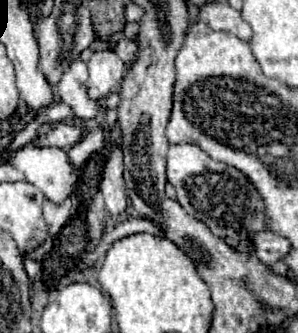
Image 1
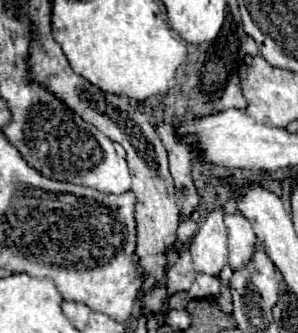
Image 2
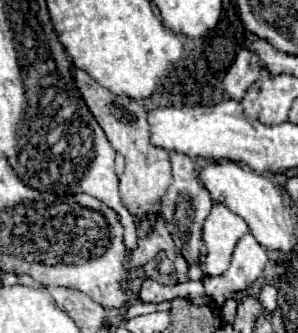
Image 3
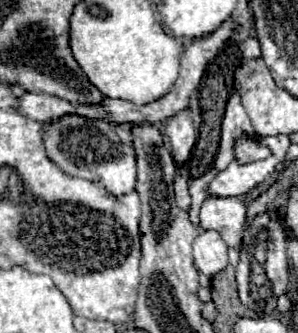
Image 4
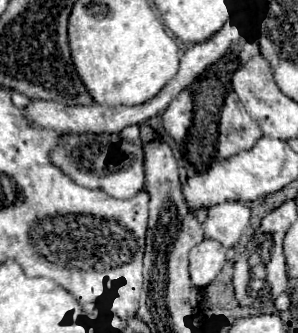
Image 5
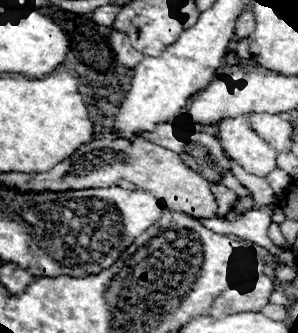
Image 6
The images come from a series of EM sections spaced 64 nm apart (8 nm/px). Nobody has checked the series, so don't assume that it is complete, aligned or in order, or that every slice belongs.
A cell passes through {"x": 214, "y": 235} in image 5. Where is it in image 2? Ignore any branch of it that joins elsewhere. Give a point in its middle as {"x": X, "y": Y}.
{"x": 241, "y": 239}

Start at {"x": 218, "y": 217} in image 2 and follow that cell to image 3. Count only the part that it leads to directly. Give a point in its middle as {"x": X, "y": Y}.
{"x": 222, "y": 229}

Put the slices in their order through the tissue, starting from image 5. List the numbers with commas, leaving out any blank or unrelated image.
5, 4, 1, 2, 6, 3

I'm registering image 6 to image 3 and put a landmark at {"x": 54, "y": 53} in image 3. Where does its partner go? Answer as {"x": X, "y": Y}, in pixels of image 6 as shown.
{"x": 2, "y": 187}

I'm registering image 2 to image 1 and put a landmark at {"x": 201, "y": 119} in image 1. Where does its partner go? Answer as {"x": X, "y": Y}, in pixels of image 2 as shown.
{"x": 110, "y": 219}

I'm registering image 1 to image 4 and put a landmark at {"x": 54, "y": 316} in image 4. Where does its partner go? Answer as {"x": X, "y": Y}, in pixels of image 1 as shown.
{"x": 268, "y": 37}

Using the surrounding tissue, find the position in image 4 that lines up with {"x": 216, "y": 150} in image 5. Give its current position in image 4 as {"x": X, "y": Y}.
{"x": 214, "y": 159}

